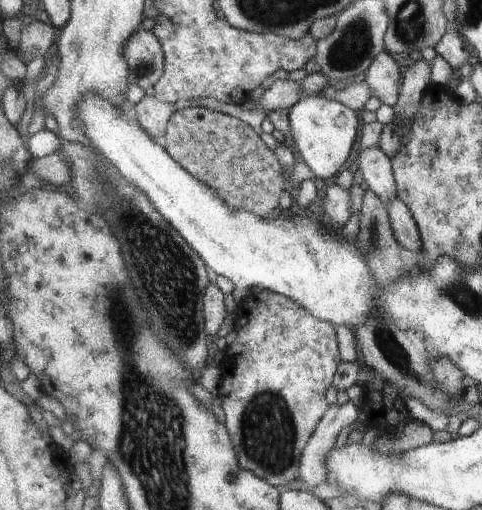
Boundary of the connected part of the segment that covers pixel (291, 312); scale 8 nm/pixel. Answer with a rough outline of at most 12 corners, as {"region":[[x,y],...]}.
{"region":[[272,290],[234,314],[218,400],[280,488],[330,404],[335,324]]}

